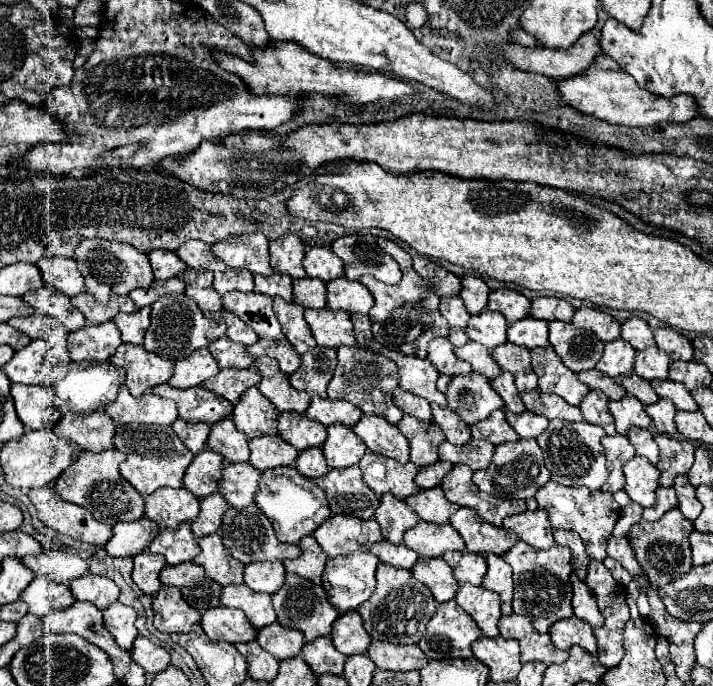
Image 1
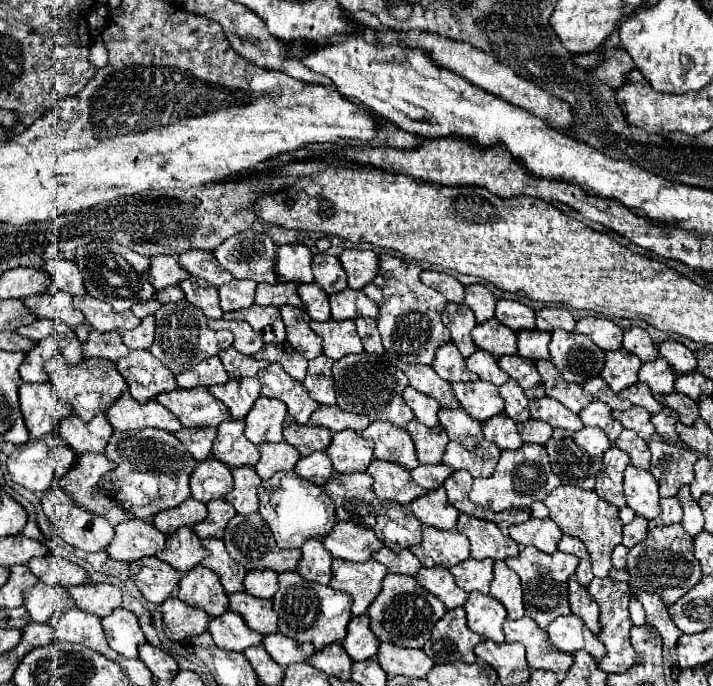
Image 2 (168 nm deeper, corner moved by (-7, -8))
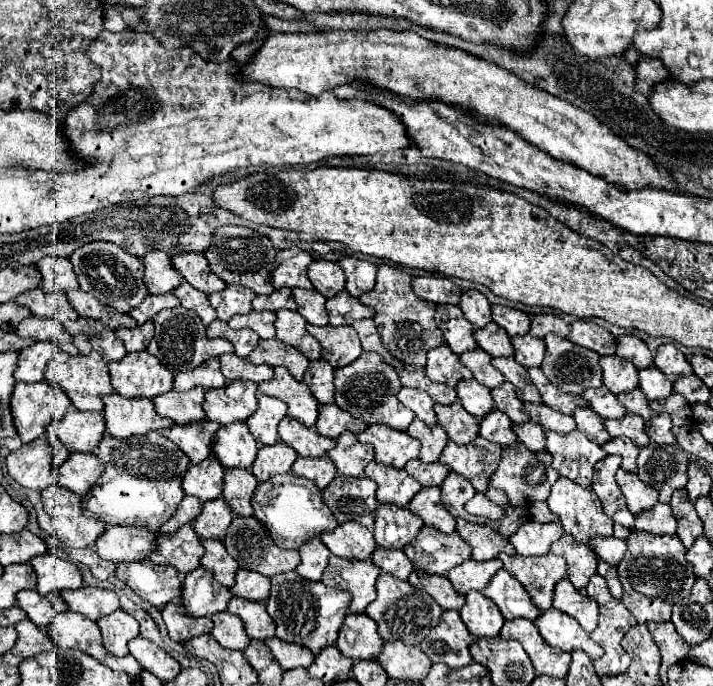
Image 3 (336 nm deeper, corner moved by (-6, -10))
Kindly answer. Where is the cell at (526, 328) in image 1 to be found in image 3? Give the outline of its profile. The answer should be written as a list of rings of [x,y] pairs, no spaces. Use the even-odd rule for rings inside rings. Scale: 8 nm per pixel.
[[[526,334],[526,336],[514,336],[512,338],[512,346],[514,346],[514,360],[518,360],[522,366],[530,368],[530,366],[540,366],[546,354],[546,346],[542,340]]]

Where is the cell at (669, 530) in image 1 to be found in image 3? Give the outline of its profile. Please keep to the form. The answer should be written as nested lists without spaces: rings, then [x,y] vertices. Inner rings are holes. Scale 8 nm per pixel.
[[[630,530],[626,538],[628,550],[618,564],[618,576],[624,586],[622,602],[634,614],[638,624],[668,622],[672,606],[690,594],[696,580],[690,562],[686,562],[686,548],[678,536],[652,536],[638,530]]]

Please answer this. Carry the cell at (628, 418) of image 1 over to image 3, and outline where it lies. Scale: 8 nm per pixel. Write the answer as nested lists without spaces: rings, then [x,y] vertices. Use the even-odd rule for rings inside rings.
[[[626,414],[626,416],[620,418],[620,420],[606,420],[604,426],[606,426],[606,430],[608,430],[608,434],[610,434],[612,438],[616,438],[616,436],[626,436],[626,438],[630,438],[638,448],[650,444],[648,434],[644,432],[644,420],[638,418],[636,414]]]

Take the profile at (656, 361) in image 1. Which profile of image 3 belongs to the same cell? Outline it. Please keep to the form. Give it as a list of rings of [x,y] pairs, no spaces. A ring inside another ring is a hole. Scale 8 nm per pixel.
[[[656,366],[640,370],[638,376],[640,376],[640,390],[646,394],[648,400],[668,398],[672,394],[672,382]]]

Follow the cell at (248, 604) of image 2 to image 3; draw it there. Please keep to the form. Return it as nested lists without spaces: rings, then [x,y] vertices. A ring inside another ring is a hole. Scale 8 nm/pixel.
[[[232,598],[228,604],[228,612],[242,618],[246,626],[246,634],[256,640],[266,640],[274,636],[274,622],[266,612],[266,606],[260,602],[250,602],[242,598]]]

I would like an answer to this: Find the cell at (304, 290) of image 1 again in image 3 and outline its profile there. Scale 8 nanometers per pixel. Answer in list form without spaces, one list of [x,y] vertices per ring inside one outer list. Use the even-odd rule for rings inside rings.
[[[294,288],[292,298],[298,304],[298,314],[302,314],[308,324],[314,324],[314,326],[326,326],[328,324],[328,314],[324,308],[326,298],[320,292]]]

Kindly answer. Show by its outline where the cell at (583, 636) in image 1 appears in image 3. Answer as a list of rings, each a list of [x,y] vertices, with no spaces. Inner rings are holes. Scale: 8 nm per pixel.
[[[546,610],[542,612],[536,620],[534,620],[538,632],[542,634],[542,638],[560,650],[572,652],[572,650],[584,650],[590,660],[596,660],[604,654],[604,650],[590,640],[588,632],[580,628],[580,624],[570,618],[568,614],[562,614],[560,610]]]

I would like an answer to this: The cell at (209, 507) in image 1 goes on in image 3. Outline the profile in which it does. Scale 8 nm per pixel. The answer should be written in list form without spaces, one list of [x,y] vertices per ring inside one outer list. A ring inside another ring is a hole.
[[[214,498],[214,500],[208,500],[202,504],[202,512],[194,520],[192,528],[202,540],[206,540],[206,538],[224,540],[226,528],[230,526],[232,518],[234,518],[234,514],[232,514],[230,506],[226,504],[226,500]]]

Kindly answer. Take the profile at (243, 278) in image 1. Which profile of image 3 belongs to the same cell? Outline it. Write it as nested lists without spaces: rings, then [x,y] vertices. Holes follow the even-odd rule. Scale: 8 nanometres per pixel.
[[[226,286],[222,292],[214,292],[208,296],[212,308],[216,310],[218,320],[228,322],[236,314],[248,314],[252,310],[254,292],[242,286]]]

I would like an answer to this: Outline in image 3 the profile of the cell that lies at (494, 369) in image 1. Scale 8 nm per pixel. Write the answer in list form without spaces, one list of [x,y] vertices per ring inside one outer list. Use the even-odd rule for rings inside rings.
[[[480,348],[460,354],[460,362],[462,362],[466,368],[472,370],[474,378],[476,378],[480,384],[484,384],[484,386],[488,386],[488,388],[496,388],[496,386],[500,386],[500,384],[504,382],[504,376],[498,374],[496,368],[492,368],[490,360],[492,360],[492,356],[486,354],[486,352],[480,350]]]

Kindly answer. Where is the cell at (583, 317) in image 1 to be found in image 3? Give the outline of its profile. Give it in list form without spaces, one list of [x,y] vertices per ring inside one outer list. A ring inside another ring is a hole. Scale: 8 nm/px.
[[[584,320],[572,322],[568,340],[578,346],[584,346],[588,350],[598,352],[600,356],[610,356],[616,352],[614,336],[606,328],[594,324],[594,322],[584,322]]]

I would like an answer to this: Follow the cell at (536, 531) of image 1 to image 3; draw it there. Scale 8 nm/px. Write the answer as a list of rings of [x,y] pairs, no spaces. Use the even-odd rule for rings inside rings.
[[[526,522],[510,536],[510,542],[514,544],[520,556],[546,556],[550,552],[550,546],[562,534],[564,530],[560,522],[552,522],[552,524]]]

